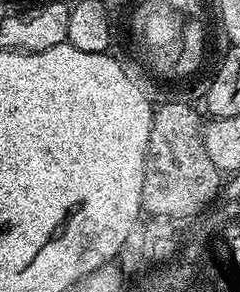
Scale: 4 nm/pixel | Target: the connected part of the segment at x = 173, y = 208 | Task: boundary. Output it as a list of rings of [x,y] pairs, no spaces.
[[[163,101],[158,106],[161,113],[154,122],[151,135],[145,205],[149,210],[157,211],[157,214],[184,215],[201,206],[206,198],[217,199],[224,178],[204,148],[203,119],[198,119],[198,114],[189,106],[189,101],[171,101]]]

